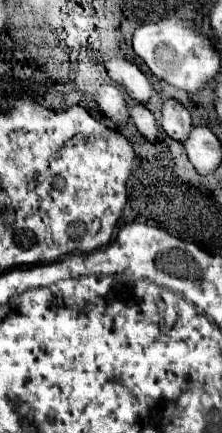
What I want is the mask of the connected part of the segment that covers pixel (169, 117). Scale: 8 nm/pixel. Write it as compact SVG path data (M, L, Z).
M172 97L164 101L160 121L162 121L162 129L176 141L184 141L192 129L192 119L188 109Z

